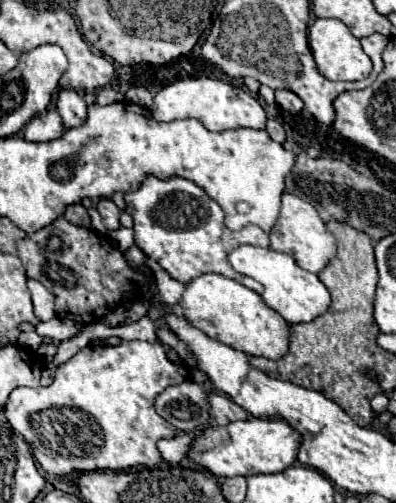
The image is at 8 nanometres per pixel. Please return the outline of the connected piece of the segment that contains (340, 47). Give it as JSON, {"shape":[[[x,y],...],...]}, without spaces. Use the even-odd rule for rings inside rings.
{"shape":[[[318,18],[310,26],[308,44],[310,44],[310,52],[314,56],[314,62],[320,70],[320,74],[328,80],[364,80],[372,70],[372,62],[364,54],[364,50],[360,46],[360,40],[354,38],[350,34],[350,30],[346,28],[346,24],[342,24],[340,20]]]}

